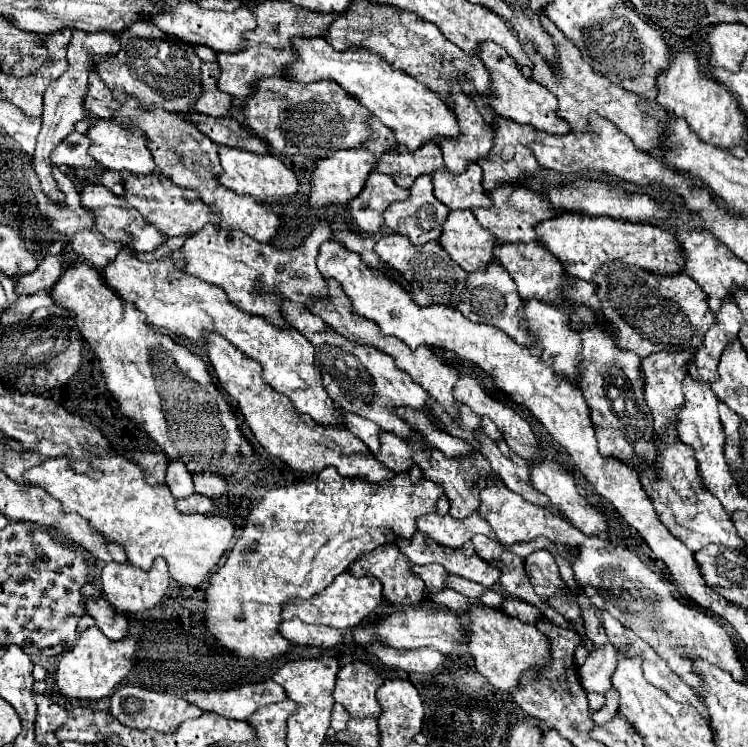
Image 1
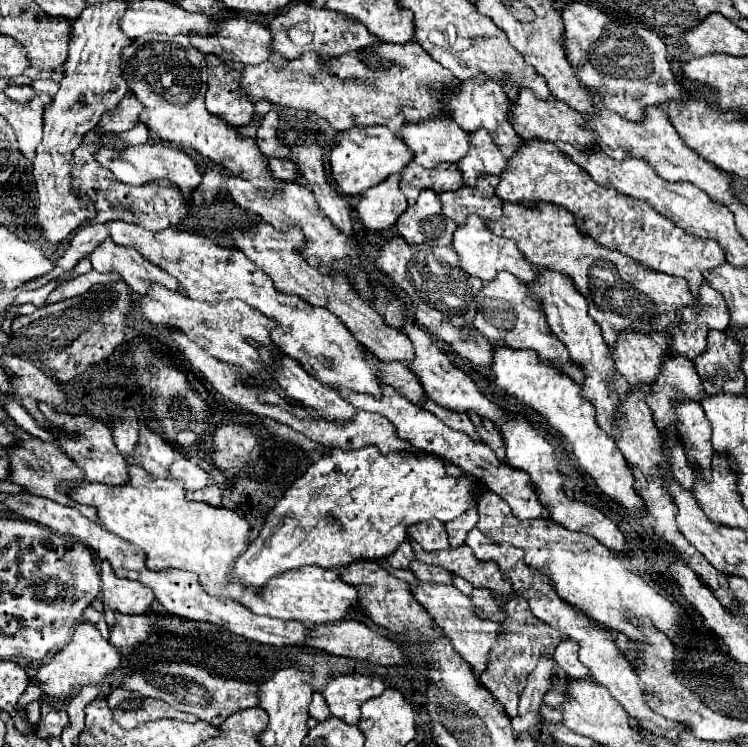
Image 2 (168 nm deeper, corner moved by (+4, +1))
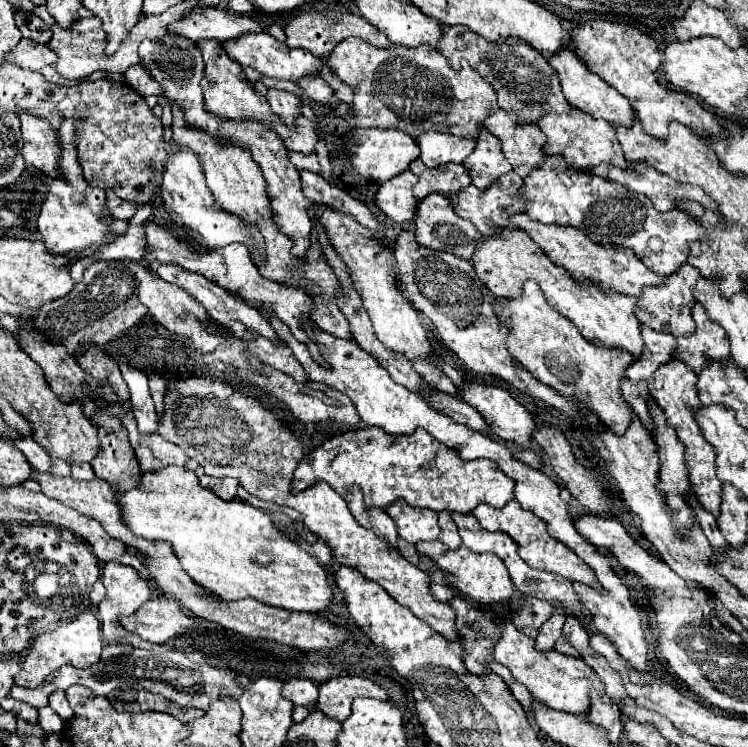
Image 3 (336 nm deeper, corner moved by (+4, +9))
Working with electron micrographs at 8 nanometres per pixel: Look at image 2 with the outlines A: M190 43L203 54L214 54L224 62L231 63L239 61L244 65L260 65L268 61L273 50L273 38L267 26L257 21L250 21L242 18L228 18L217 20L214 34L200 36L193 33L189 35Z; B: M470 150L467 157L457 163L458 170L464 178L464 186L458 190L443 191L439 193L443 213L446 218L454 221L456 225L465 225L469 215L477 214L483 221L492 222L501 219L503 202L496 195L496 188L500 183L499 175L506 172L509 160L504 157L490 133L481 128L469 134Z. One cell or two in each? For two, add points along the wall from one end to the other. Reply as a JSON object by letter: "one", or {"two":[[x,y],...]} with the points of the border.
{"A":"one","B":{"two":[[498,176],[483,175],[474,185],[465,185]]}}

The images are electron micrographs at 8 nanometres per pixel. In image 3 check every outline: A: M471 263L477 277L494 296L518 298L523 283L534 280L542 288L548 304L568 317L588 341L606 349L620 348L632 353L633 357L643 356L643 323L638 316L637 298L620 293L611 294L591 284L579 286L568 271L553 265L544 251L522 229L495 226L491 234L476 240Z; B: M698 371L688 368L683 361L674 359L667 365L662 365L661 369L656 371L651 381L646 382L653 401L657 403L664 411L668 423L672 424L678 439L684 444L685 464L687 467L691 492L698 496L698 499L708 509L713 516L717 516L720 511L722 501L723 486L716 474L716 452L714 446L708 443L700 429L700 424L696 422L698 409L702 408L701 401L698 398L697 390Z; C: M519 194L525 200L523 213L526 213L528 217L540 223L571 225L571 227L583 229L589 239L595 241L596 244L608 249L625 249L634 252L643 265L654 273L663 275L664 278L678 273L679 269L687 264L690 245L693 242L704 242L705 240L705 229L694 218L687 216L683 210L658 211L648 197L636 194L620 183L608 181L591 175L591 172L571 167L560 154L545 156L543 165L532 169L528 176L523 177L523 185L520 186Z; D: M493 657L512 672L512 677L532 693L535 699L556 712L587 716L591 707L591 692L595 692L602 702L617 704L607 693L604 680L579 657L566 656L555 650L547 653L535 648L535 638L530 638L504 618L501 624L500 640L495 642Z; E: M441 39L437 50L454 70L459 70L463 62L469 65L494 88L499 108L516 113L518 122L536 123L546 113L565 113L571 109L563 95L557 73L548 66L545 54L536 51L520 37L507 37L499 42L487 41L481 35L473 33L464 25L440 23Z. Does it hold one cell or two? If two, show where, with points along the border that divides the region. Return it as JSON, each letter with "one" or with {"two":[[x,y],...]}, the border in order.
{"A":"one","B":"one","C":"one","D":"one","E":"one"}

